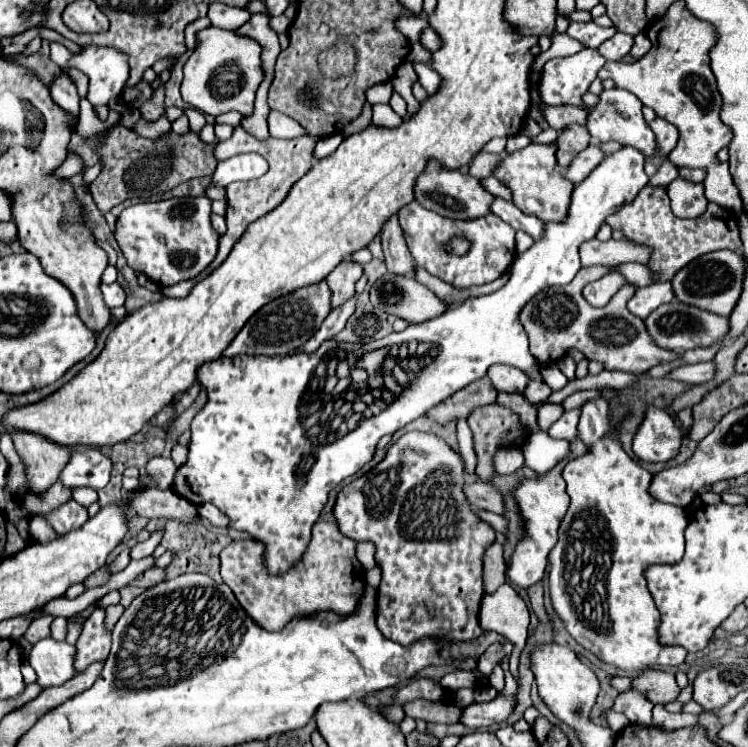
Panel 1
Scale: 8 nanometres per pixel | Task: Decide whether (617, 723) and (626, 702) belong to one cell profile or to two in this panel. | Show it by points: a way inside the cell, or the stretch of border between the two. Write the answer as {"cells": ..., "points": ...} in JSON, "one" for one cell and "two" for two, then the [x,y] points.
{"cells":"two","points":[[613,708],[617,713],[623,713],[623,715],[626,715],[629,718],[630,724]]}

